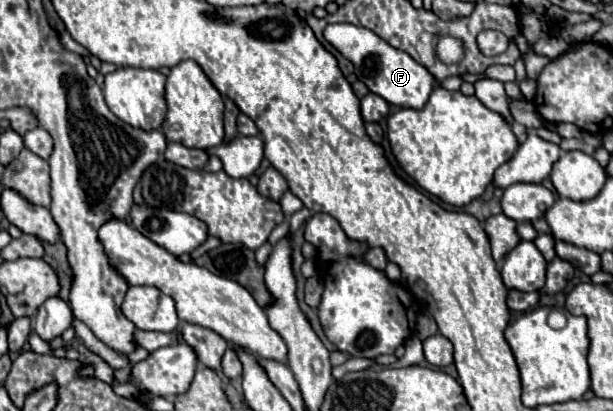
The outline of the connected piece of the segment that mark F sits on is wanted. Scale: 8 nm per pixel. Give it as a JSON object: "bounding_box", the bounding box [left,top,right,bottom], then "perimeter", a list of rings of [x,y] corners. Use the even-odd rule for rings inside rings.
{"bounding_box":[324,23,434,109],"perimeter":[[[350,23],[328,25],[324,29],[326,41],[336,47],[352,65],[354,75],[362,81],[374,95],[380,95],[390,105],[404,107],[404,109],[422,109],[434,89],[434,77],[428,73],[426,67],[416,63],[408,53],[394,49],[376,33],[366,27],[356,27]]]}

